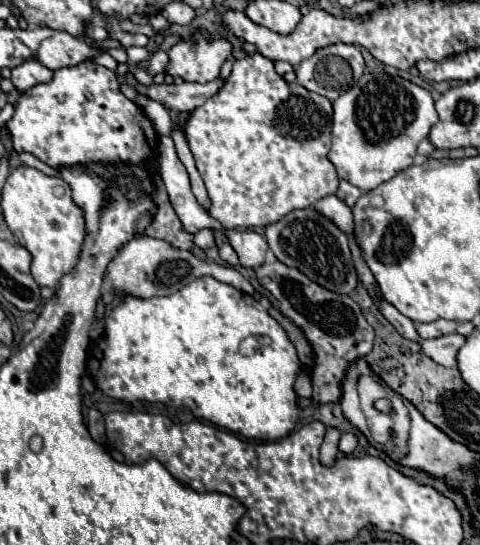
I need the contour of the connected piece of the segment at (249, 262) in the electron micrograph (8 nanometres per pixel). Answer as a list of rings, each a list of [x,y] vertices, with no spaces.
[[[218,229],[224,235],[228,235],[230,245],[234,247],[234,251],[240,257],[240,265],[246,269],[256,269],[264,263],[264,255],[268,251],[266,239],[262,235],[258,235],[256,231],[224,231]]]

